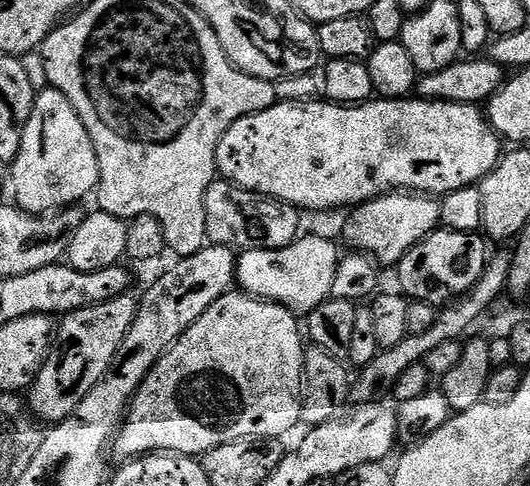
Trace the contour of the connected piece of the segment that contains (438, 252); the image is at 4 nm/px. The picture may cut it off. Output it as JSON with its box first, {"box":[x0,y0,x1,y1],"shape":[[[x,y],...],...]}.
{"box":[395,227,491,307],"shape":[[[444,227],[433,230],[429,237],[411,247],[407,255],[395,266],[400,292],[413,301],[444,307],[464,297],[479,283],[491,256],[490,246],[480,232],[464,233]]]}

